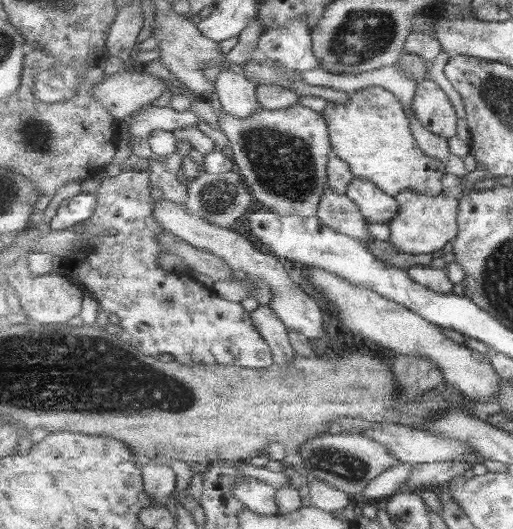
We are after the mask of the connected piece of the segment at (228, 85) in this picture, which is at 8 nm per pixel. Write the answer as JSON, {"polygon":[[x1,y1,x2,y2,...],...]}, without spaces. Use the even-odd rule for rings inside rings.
{"polygon":[[224,69,216,84,222,108,230,115,248,119,263,109,257,92,259,84,245,75,243,70]]}

